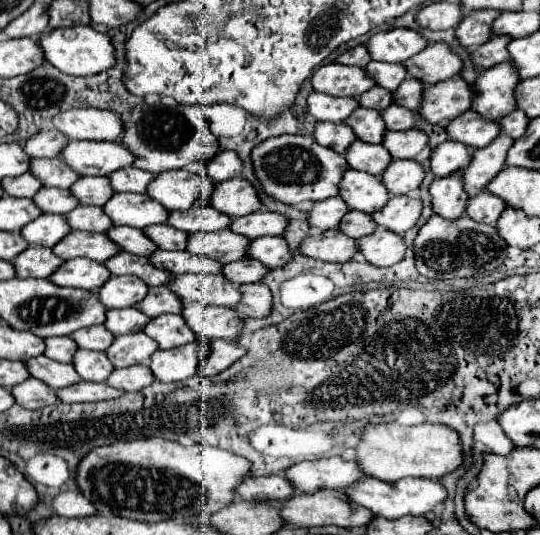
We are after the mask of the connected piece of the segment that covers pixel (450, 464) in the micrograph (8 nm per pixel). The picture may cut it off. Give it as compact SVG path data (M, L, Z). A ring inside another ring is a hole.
M381 423L361 431L359 447L355 447L355 463L361 473L379 481L399 481L405 477L423 477L437 481L445 473L461 465L461 443L457 431L445 425L421 423L401 427L397 423Z

